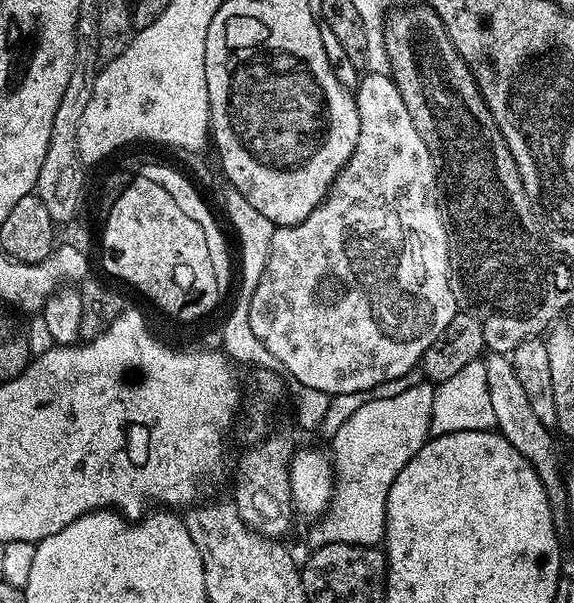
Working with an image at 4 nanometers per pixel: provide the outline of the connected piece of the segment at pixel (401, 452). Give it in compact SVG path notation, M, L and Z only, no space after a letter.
M418 381L395 397L373 399L356 409L340 426L331 440L333 496L309 531L314 548L328 543L371 547L384 540L387 493L403 465L407 465L430 438L434 388L428 381Z

